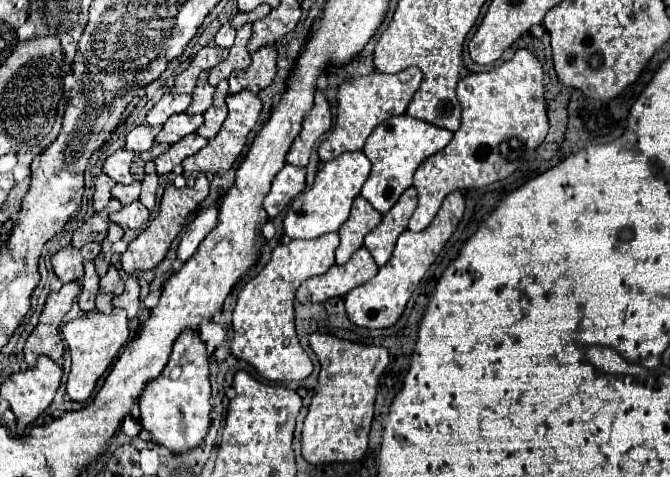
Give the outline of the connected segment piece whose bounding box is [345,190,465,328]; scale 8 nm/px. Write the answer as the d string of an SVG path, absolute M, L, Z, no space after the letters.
M455 190L443 200L435 220L423 232L405 230L397 240L391 260L379 268L377 276L371 278L367 284L361 284L359 288L353 288L345 296L345 308L347 308L349 320L361 328L389 328L389 326L393 326L399 320L399 316L403 314L405 304L411 298L413 290L417 288L417 284L421 282L421 278L425 276L425 272L429 270L433 260L439 256L445 242L455 232L459 220L463 218L463 212L465 212L463 194L459 190Z

